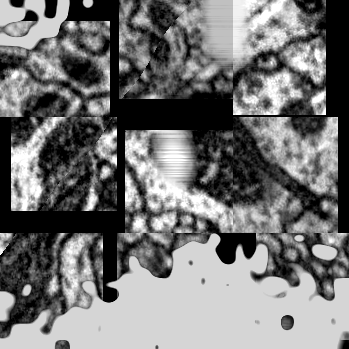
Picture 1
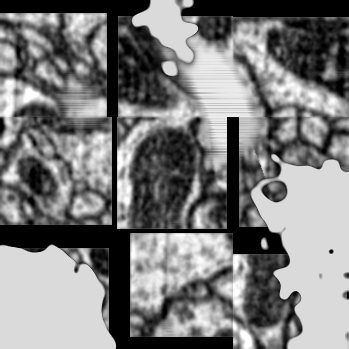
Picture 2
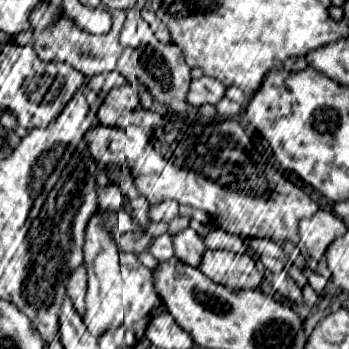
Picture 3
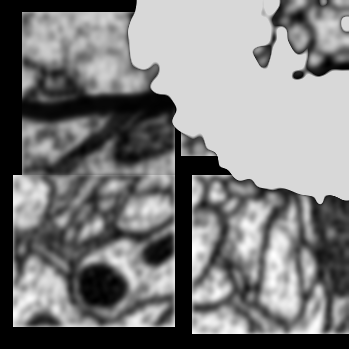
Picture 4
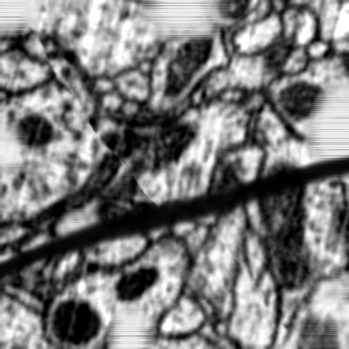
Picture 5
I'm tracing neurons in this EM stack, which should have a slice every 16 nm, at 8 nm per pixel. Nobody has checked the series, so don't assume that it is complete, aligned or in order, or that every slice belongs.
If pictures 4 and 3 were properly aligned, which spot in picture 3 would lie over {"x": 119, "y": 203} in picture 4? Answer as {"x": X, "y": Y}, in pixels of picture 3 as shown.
{"x": 258, "y": 261}

